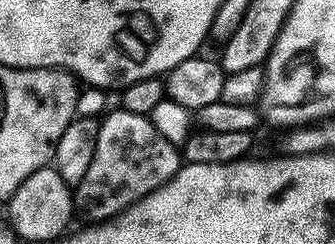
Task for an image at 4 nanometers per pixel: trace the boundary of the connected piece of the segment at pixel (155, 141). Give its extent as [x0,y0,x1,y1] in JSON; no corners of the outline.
[73,107,183,223]

